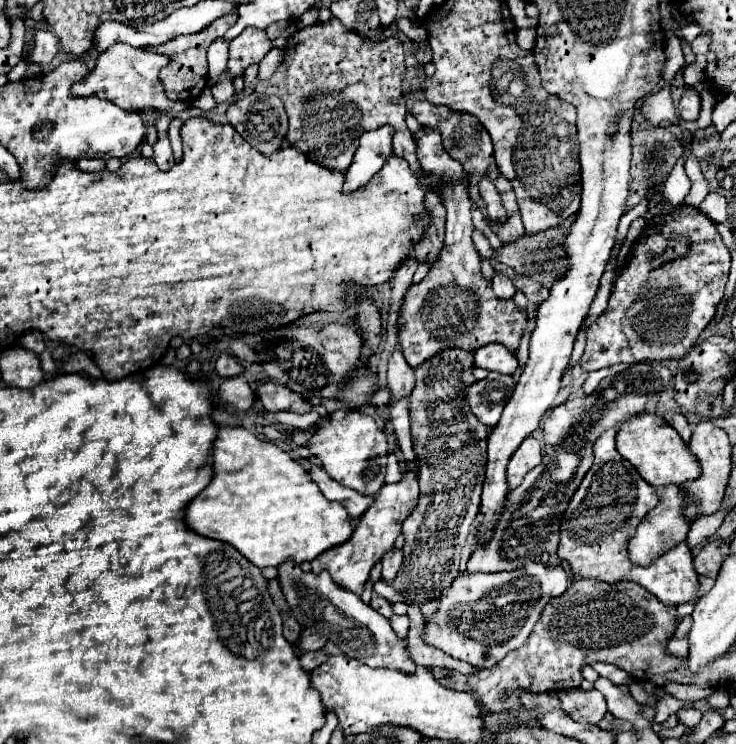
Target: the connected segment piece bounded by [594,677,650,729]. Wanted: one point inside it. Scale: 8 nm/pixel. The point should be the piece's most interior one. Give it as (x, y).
(620, 703)

